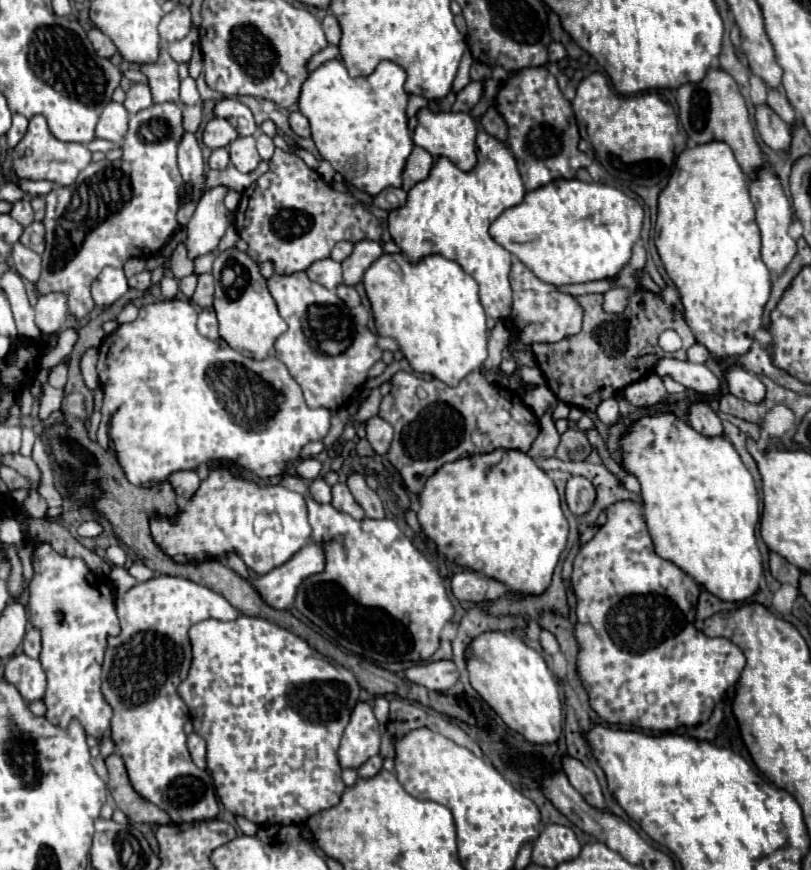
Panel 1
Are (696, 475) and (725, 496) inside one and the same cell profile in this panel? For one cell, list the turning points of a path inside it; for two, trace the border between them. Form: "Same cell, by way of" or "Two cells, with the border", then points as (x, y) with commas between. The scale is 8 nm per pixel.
Same cell, by way of (718, 490)

